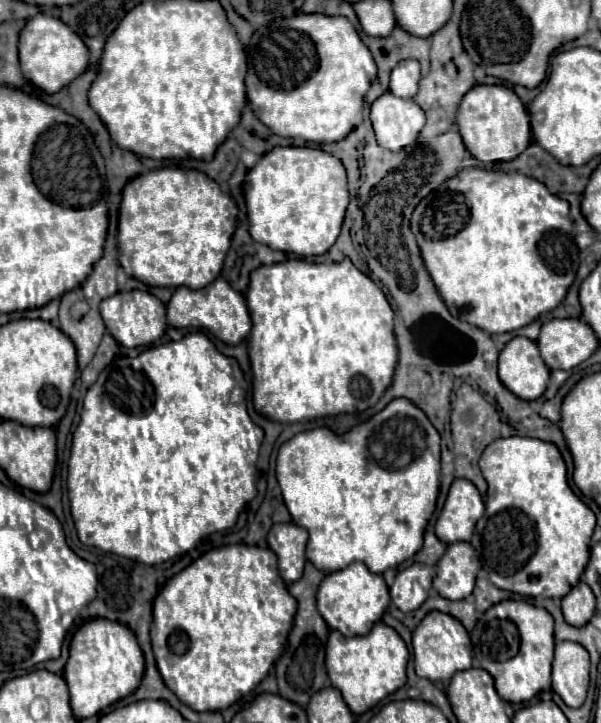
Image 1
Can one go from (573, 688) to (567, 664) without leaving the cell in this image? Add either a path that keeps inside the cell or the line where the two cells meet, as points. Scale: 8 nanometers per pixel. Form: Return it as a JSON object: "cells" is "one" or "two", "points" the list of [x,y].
{"cells":"one","points":[[570,676]]}

